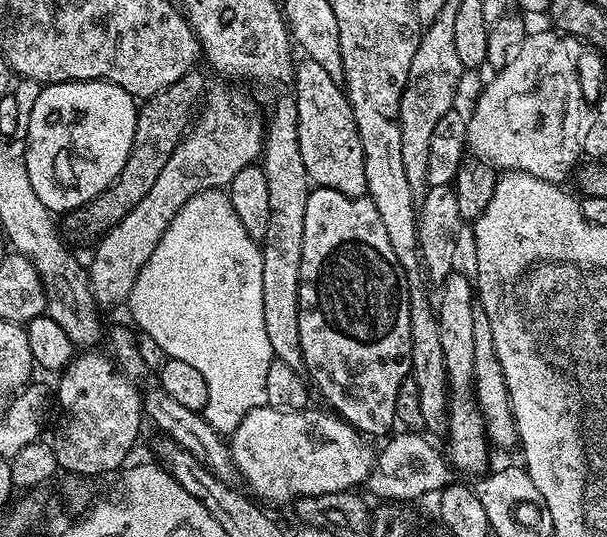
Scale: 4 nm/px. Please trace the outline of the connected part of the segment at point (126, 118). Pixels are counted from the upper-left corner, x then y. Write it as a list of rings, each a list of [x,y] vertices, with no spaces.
[[[69,80],[67,84],[45,85],[39,92],[42,93],[35,98],[34,105],[28,108],[28,119],[24,124],[28,182],[32,182],[36,198],[44,202],[51,214],[69,214],[96,198],[96,194],[100,194],[118,177],[124,163],[124,142],[130,141],[136,134],[139,105],[135,97],[107,80]]]

